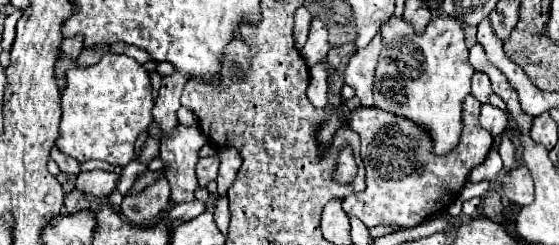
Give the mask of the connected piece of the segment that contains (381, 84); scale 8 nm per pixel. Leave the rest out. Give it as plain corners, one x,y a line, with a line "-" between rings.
438,17
432,19
422,35
416,35
412,27
402,19
390,19
380,27
384,37
384,49
380,55
380,63
376,67
376,79
374,79
374,103
378,109
384,109
388,113
406,117
408,121
414,121
418,127
424,127
426,133
432,139
432,153
444,155
456,149
460,135
462,135
462,101
470,93
470,81
474,75
474,69
468,65
468,49
464,45
464,33
458,21
454,17

